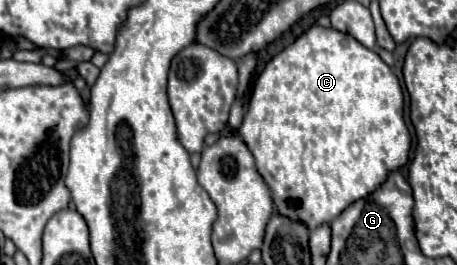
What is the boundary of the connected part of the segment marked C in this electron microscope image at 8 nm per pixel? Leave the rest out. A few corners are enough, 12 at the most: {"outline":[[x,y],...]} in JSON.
{"outline":[[310,26],[238,134],[310,230],[408,162],[404,96]]}

